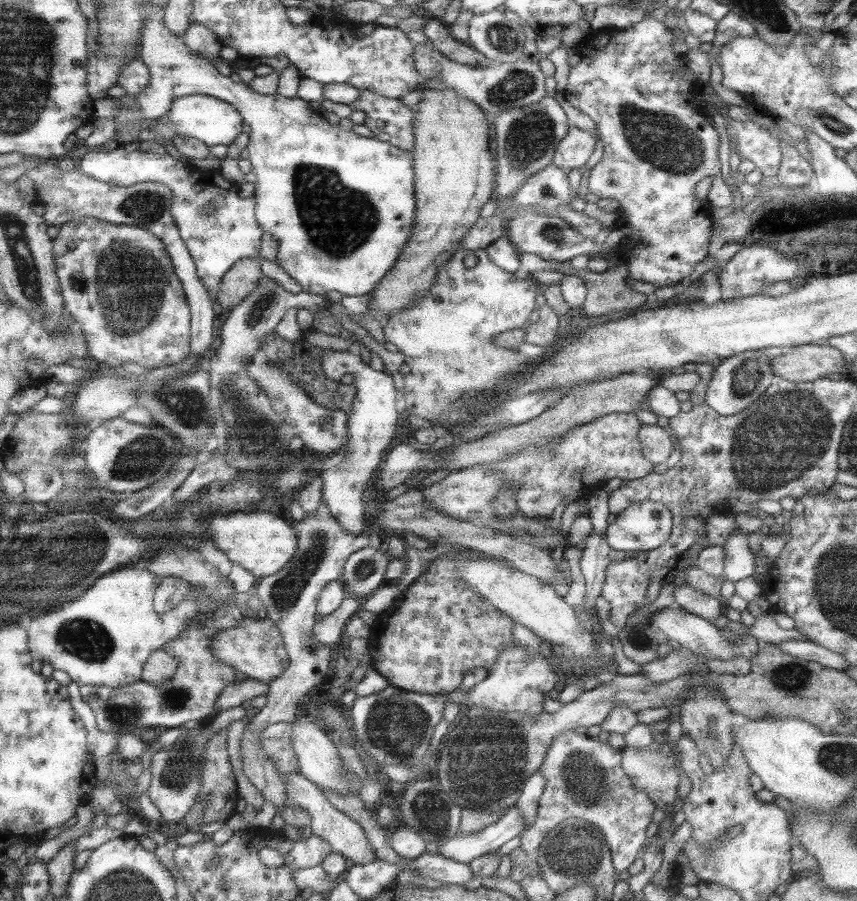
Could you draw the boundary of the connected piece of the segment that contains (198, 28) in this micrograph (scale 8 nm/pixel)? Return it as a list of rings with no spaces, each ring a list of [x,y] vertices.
[[[190,22],[189,26],[185,28],[185,32],[181,36],[185,48],[191,52],[191,54],[197,54],[205,60],[209,60],[219,74],[227,76],[229,72],[232,72],[232,68],[229,68],[229,64],[226,60],[219,57],[220,44],[215,38],[215,34],[201,26],[201,24],[193,24]]]

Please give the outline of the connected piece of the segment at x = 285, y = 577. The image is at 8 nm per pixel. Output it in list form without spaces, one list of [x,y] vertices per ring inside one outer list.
[[[321,502],[313,512],[304,514],[303,519],[293,521],[295,529],[295,552],[289,562],[277,570],[275,574],[260,578],[256,581],[255,596],[267,610],[266,618],[273,621],[282,638],[284,650],[288,658],[288,666],[284,672],[267,685],[266,702],[261,710],[257,711],[250,721],[245,723],[245,730],[240,741],[241,769],[247,780],[261,794],[265,802],[273,804],[276,814],[270,821],[267,832],[278,832],[285,826],[283,808],[285,805],[285,787],[277,774],[273,764],[260,750],[260,732],[269,724],[279,722],[293,723],[295,714],[299,713],[299,700],[313,692],[323,680],[323,676],[330,674],[332,660],[331,647],[321,645],[313,637],[313,624],[317,620],[316,598],[326,583],[340,578],[341,570],[347,557],[361,548],[367,547],[367,531],[351,534],[340,526],[331,516],[329,508]]]

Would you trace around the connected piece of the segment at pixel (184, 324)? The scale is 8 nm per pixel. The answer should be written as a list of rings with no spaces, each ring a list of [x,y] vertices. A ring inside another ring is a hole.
[[[81,217],[76,220],[60,225],[57,236],[52,239],[51,253],[55,264],[54,274],[56,275],[59,290],[62,296],[64,312],[81,325],[82,332],[86,337],[87,357],[92,362],[99,362],[107,367],[119,368],[123,362],[135,362],[141,367],[156,369],[171,367],[179,361],[185,360],[190,354],[190,316],[189,306],[183,294],[183,288],[173,275],[172,265],[163,247],[163,244],[147,230],[135,226],[123,226],[110,224],[104,221],[97,221],[96,218]],[[67,244],[73,244],[73,248],[67,249]]]

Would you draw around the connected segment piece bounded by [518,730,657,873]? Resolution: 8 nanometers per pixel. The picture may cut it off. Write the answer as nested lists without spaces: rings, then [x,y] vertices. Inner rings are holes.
[[[574,730],[559,733],[548,745],[537,770],[545,784],[534,822],[519,835],[518,847],[535,858],[539,843],[559,822],[567,818],[583,820],[595,826],[603,836],[615,872],[627,870],[635,856],[639,856],[638,850],[646,838],[645,830],[657,809],[623,772],[620,752],[585,733],[577,734]]]

